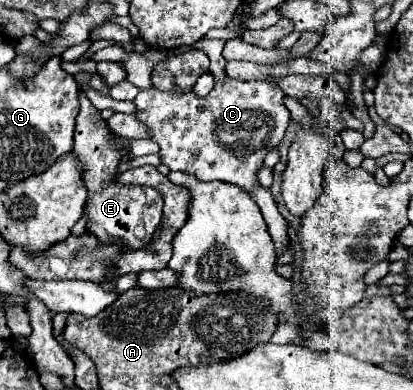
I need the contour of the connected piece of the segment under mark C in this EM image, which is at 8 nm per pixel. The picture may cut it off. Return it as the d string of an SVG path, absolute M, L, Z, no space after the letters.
M268 76L250 82L226 78L224 84L216 84L206 98L196 98L194 92L180 94L150 88L140 90L134 104L138 108L136 118L150 128L152 140L160 144L162 164L170 170L192 174L202 182L222 180L246 188L264 214L268 232L276 246L276 258L284 254L288 244L286 220L278 212L270 190L262 188L256 178L266 152L278 146L290 124L284 94L276 84L272 84L272 78Z

